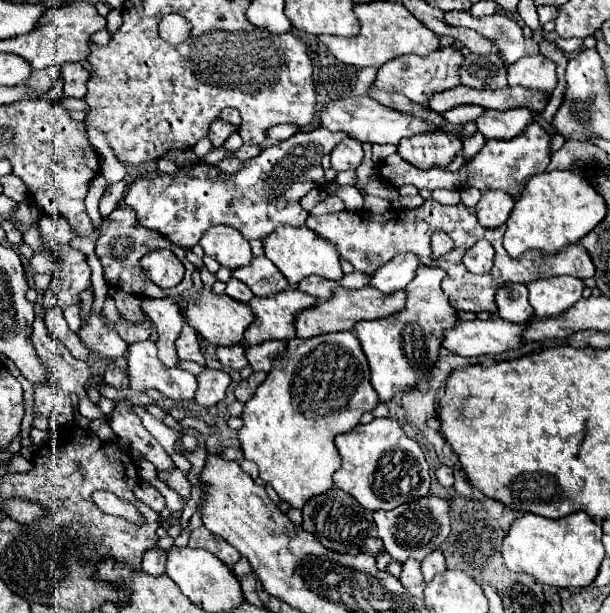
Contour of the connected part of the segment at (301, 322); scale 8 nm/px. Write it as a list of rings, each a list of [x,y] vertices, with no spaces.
[[[338,287],[334,291],[332,299],[320,301],[318,307],[314,305],[310,309],[304,309],[296,317],[296,331],[298,331],[298,337],[302,337],[302,339],[324,335],[324,333],[334,333],[334,331],[352,331],[358,321],[372,321],[372,319],[390,317],[390,315],[402,311],[404,305],[406,305],[406,293],[404,291],[396,291],[396,293],[386,295],[386,293],[378,291],[376,287],[362,287],[362,289]]]

